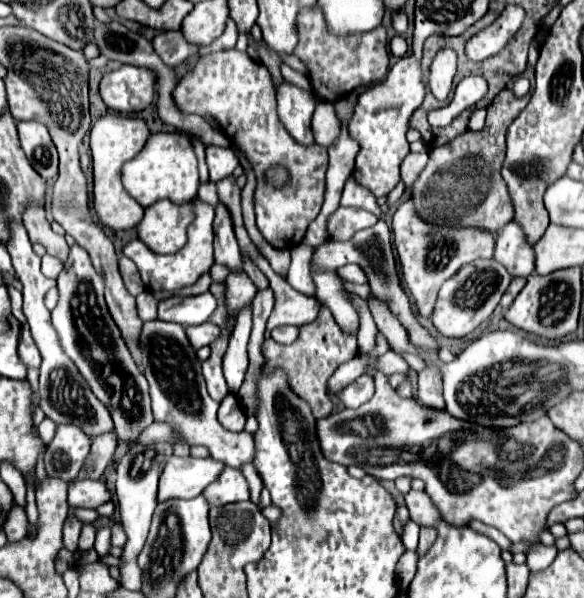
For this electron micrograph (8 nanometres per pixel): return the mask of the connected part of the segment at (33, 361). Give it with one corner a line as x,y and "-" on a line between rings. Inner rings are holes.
24,324
22,330
20,330
20,340
18,340
18,356
22,360
22,364
30,370
30,368
38,368
42,358
40,358
40,352
34,344
34,338
30,336
30,330
28,326

